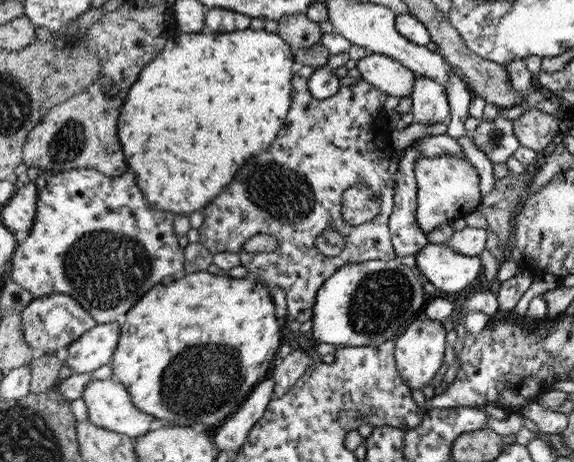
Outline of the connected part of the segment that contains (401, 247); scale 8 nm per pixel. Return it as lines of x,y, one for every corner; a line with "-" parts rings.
409,146
404,150
404,157
399,160
395,173
394,207
389,219
391,239
398,258
415,255
429,243
427,234
420,229
416,221
415,214
418,206
415,163
419,157
418,151

